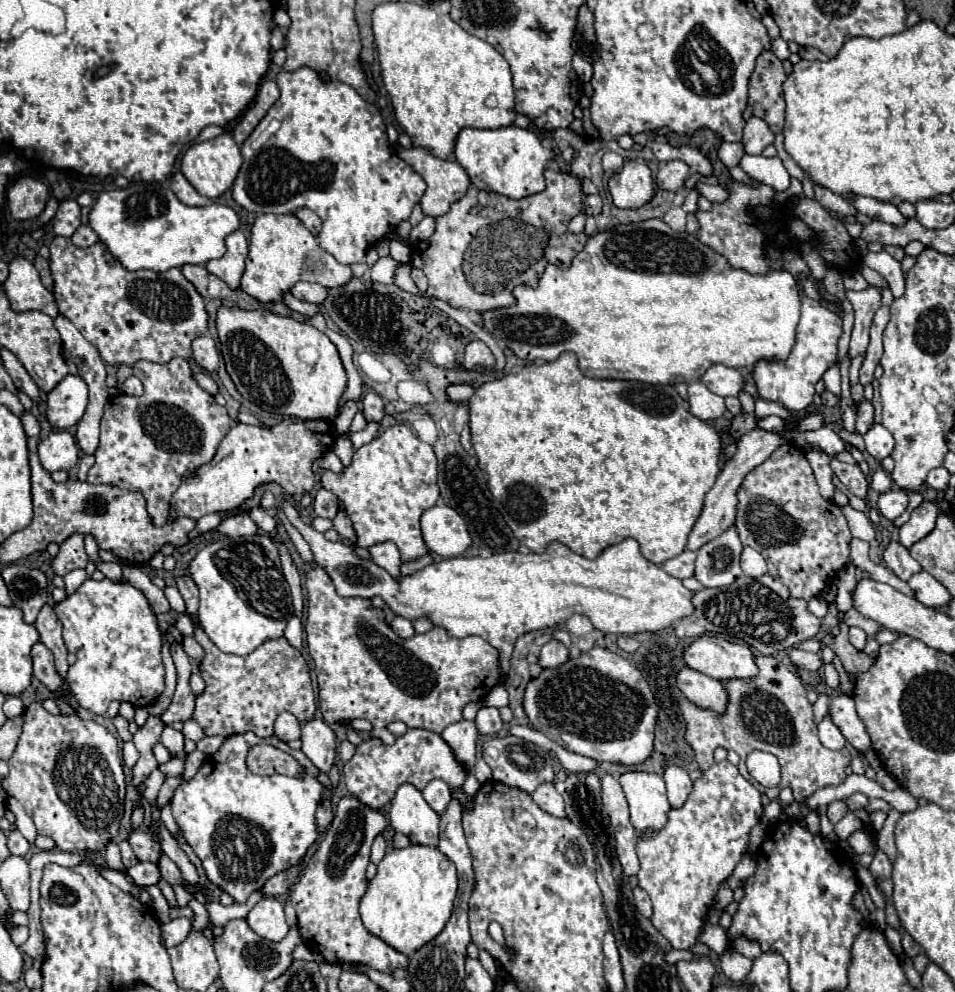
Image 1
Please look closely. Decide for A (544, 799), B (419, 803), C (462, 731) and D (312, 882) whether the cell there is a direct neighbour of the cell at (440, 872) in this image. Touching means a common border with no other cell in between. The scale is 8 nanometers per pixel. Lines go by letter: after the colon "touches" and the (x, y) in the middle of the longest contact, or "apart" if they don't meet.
A: apart
B: touches (424, 844)
C: apart
D: touches (372, 932)

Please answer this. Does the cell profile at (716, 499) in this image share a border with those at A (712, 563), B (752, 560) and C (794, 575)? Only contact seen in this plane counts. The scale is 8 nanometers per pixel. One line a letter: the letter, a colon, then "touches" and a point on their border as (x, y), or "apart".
A: touches (714, 538)
B: apart
C: touches (744, 479)

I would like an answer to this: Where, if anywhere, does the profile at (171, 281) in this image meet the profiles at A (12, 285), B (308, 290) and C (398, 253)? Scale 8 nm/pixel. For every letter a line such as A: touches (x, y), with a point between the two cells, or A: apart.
A: touches (55, 302)
B: apart
C: apart

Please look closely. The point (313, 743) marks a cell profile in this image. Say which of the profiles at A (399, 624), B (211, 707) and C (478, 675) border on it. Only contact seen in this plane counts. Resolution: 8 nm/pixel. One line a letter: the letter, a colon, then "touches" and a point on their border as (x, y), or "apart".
A: apart
B: touches (309, 720)
C: touches (324, 720)

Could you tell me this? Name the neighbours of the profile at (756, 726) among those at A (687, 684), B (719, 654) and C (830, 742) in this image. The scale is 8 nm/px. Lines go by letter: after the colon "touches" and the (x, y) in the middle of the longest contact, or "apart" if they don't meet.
A: touches (710, 709)
B: touches (747, 678)
C: touches (825, 746)

